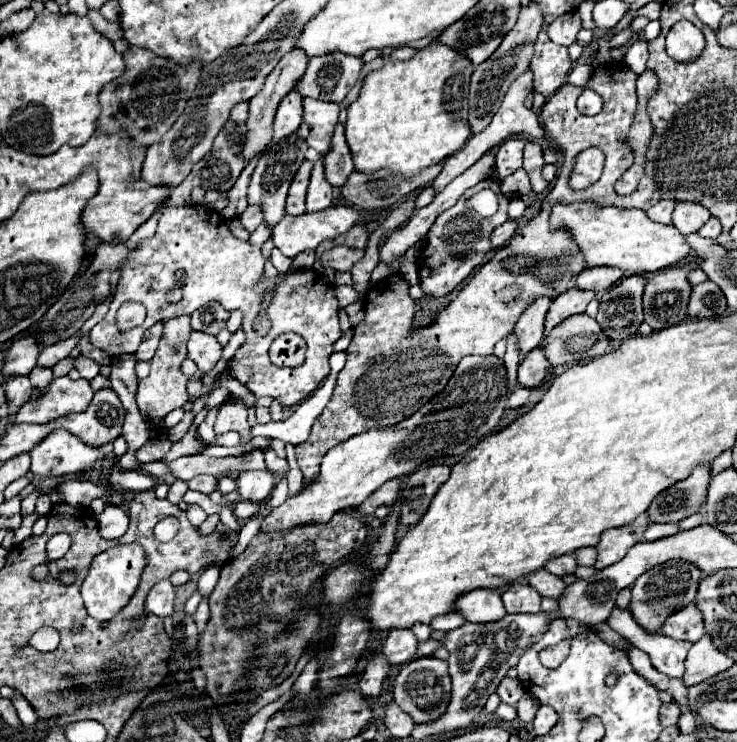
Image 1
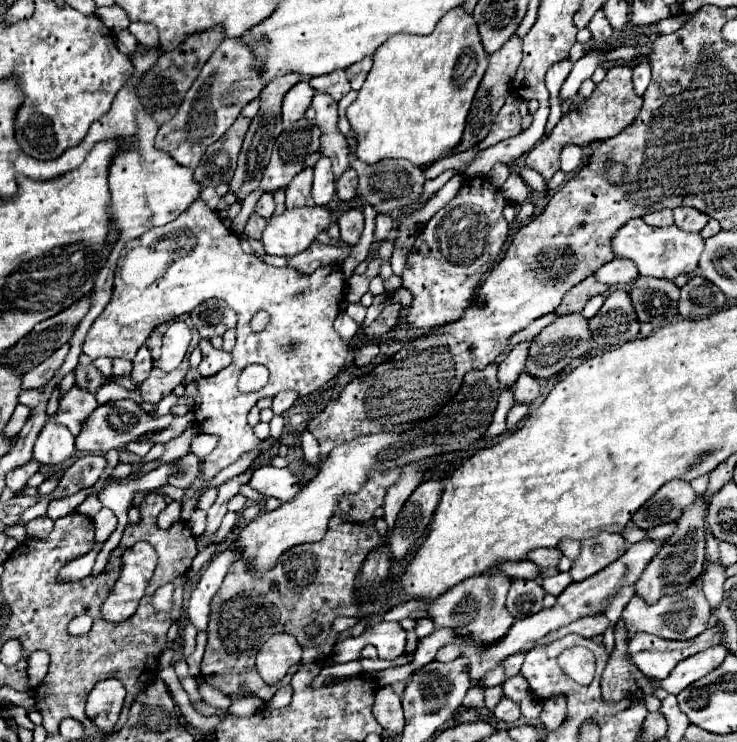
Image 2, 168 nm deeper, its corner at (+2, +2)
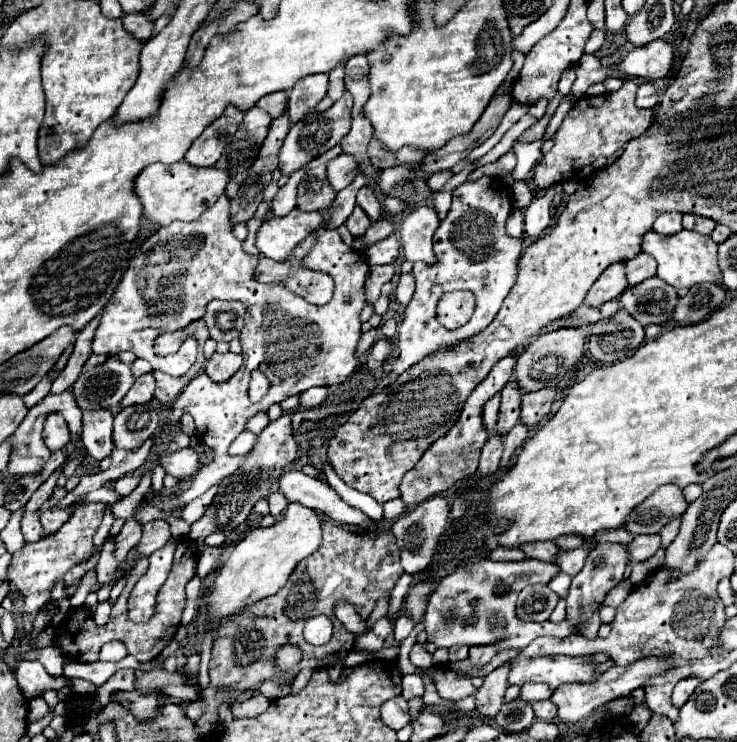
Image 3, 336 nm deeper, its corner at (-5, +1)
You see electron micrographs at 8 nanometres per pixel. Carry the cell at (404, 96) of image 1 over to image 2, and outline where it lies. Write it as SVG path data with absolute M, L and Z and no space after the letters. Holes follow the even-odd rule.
M461 8L445 14L441 24L437 24L429 36L391 36L373 54L373 68L369 70L357 100L347 108L347 120L355 132L359 160L375 164L383 158L405 158L411 164L425 168L425 164L429 166L453 152L453 148L461 142L465 118L485 68L487 54L481 46L477 24L471 20L471 14L465 14Z

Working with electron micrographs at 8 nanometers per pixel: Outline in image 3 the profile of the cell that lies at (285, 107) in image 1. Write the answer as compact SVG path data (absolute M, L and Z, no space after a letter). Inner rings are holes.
M314 75L314 77L304 77L294 85L290 91L290 107L288 115L292 123L300 121L306 113L310 113L328 93L328 75Z

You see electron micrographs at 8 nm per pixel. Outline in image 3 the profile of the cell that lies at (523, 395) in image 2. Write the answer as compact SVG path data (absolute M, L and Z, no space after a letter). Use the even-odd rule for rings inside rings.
M546 387L534 393L524 393L520 421L528 427L540 425L550 415L550 407L554 399L556 399L556 387Z

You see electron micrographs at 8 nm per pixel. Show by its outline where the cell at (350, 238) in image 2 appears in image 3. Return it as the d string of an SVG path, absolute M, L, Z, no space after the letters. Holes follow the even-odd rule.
M356 207L354 209L354 213L348 217L348 221L346 221L346 227L348 227L348 231L354 235L354 237L360 237L360 235L364 235L366 233L366 229L370 227L370 217L360 209L360 207Z

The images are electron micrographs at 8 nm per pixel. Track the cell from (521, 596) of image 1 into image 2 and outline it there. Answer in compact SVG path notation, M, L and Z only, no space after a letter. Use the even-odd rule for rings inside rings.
M513 580L507 594L507 610L513 618L523 618L543 608L545 590L533 580Z

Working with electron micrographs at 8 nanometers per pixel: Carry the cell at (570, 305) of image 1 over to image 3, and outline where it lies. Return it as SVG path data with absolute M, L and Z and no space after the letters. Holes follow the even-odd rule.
M612 263L600 277L598 281L592 285L592 289L588 291L584 303L598 307L606 301L612 301L616 297L620 297L624 291L628 289L628 281L626 281L626 271L624 271L624 263Z

